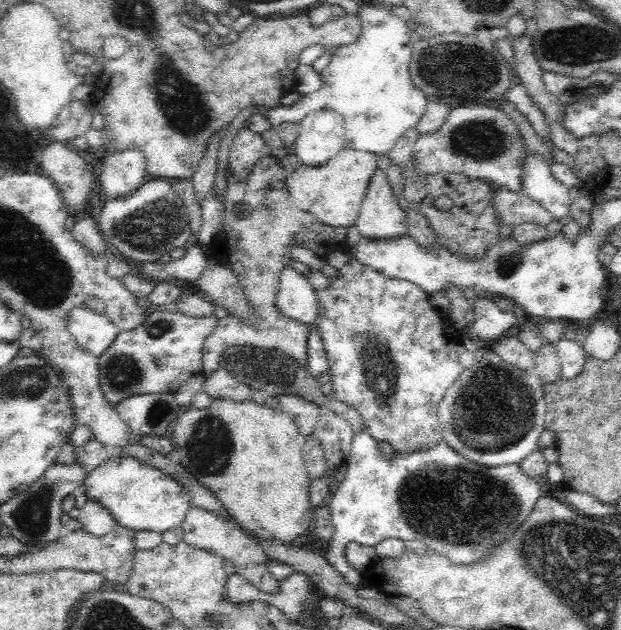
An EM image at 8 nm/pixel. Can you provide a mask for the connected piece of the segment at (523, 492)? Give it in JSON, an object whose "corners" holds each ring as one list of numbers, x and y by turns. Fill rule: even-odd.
{"corners":[[367,430,356,433,351,443,351,452,345,464,348,469,346,470,346,479,342,484,334,485,332,493,328,497,328,504,330,506,335,532,330,540,325,558,336,570,338,570,347,583,356,584,359,575,359,573,348,564,345,556,346,546,350,542,354,541,364,546,372,546,375,548,382,540,386,540,386,538,400,538,404,541,417,539,426,544,428,549,432,549,436,551,436,553,448,557,454,564,470,564,470,562,474,562,474,560,480,560,480,558,486,557,486,552,488,552,494,544,502,542,504,538,509,538,512,532,516,530,516,526,520,526,528,514,532,512,532,508,534,508,536,501,546,494,541,481,524,474,517,464,498,466,497,468,480,466,460,456,456,451,452,450,444,440,442,440,438,446,434,446,432,450,428,450,428,452,416,452,410,453,409,455,395,453,391,459,392,460,388,460,384,457,381,452,380,444,372,438]]}

